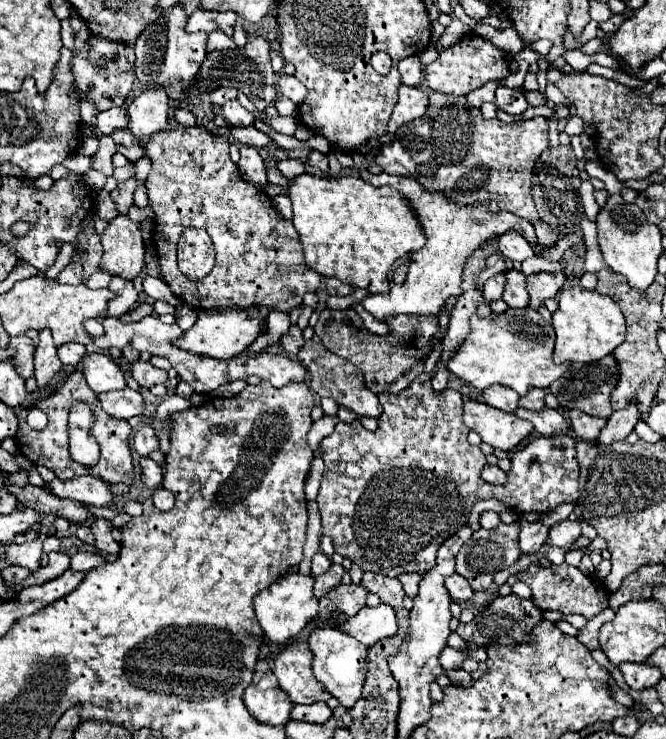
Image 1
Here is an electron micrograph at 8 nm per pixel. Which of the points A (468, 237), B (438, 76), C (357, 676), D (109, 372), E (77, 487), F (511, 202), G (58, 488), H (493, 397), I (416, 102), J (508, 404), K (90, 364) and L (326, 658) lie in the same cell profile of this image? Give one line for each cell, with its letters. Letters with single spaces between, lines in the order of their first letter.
A
B
C L
D K
E G
F
H J
I

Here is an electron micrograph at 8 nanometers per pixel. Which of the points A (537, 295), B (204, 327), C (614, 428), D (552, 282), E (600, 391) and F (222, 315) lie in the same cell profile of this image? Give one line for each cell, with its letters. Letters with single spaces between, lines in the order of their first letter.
A D
B F
C
E

